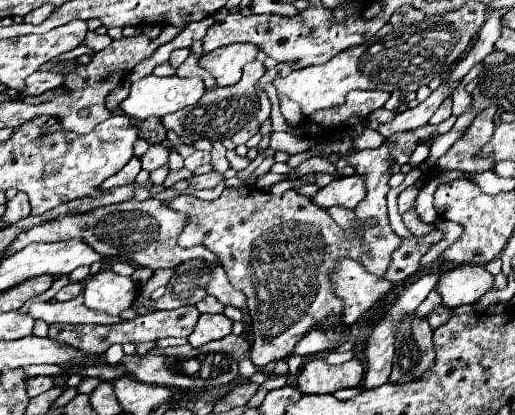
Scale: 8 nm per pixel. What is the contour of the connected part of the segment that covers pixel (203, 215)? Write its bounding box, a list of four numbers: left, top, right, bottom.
[169,187,371,367]

